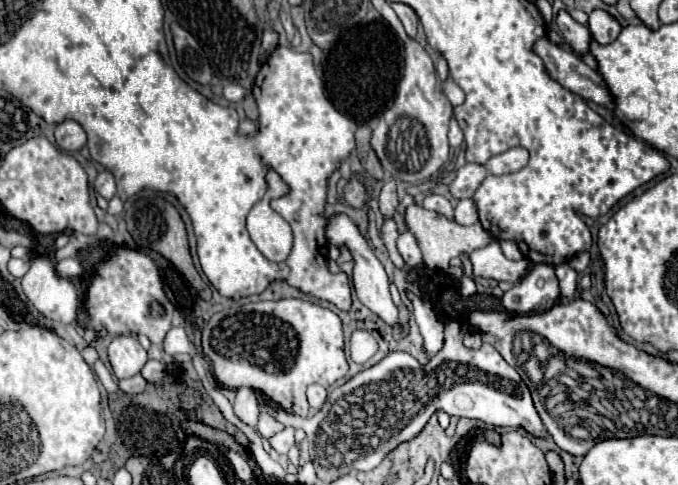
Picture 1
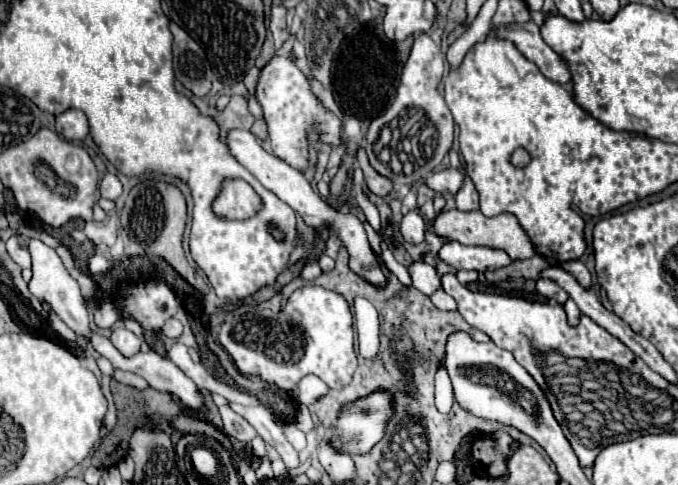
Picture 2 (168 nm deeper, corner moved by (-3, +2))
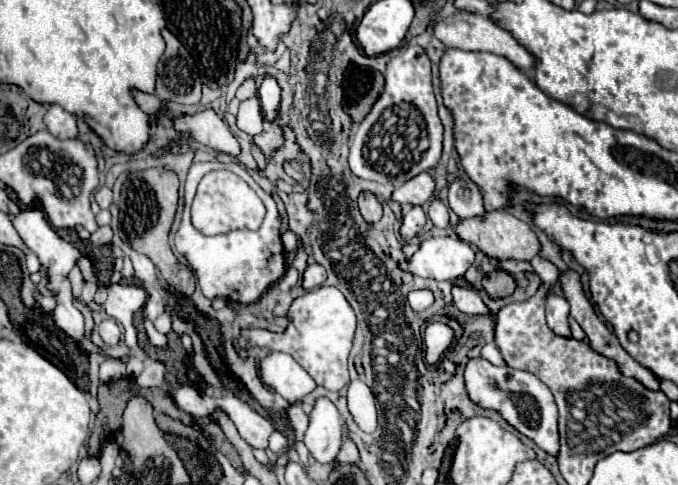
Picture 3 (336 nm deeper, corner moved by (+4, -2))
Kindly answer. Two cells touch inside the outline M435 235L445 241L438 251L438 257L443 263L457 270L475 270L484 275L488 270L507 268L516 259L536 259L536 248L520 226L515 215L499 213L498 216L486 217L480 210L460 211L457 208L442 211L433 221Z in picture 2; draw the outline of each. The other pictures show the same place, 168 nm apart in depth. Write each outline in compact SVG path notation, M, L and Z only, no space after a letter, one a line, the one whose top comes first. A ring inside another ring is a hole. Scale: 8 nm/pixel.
M457 208L450 211L442 211L433 221L435 235L445 240L459 241L460 244L469 246L485 246L492 249L500 249L516 261L516 259L536 259L536 248L532 245L532 241L520 226L520 222L515 215L510 213L499 213L498 216L486 217L480 210L478 211L460 211Z
M445 240L438 257L443 263L457 270L475 270L484 275L488 270L507 268L512 259L500 249L485 246L469 246L459 241Z

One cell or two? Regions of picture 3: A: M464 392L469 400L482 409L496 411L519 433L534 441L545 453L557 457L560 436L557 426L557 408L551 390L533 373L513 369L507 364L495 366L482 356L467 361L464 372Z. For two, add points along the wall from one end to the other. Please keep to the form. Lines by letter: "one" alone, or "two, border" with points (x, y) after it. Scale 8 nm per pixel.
A: one

